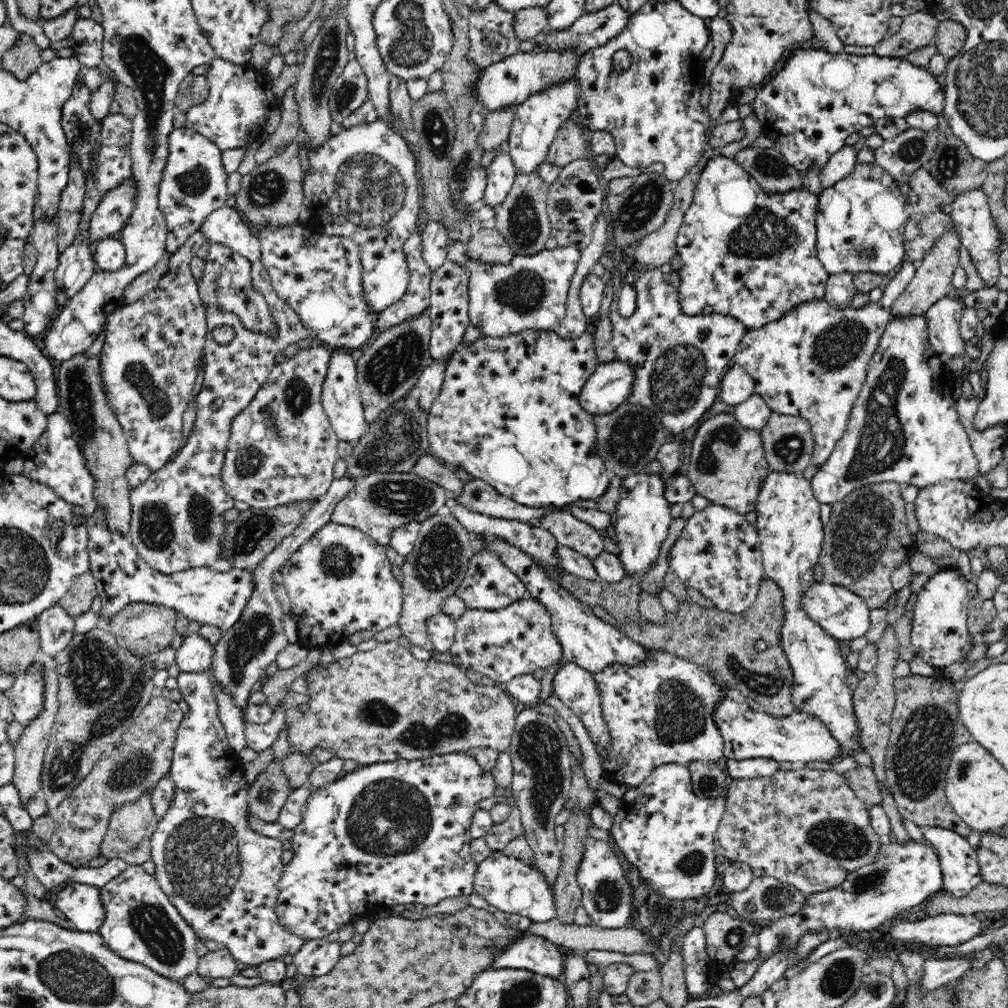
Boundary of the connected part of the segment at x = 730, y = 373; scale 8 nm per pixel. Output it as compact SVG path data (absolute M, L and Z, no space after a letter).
M734 363L722 378L719 395L726 404L736 406L748 400L754 390L751 376L742 366Z

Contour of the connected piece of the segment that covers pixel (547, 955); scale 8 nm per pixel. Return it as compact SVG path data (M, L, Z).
M533 934L522 936L520 940L514 940L508 948L502 948L492 964L494 969L527 969L556 980L561 978L563 966L559 947Z

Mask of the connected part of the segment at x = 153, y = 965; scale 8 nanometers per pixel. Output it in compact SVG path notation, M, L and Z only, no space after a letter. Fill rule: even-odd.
M127 866L126 871L105 884L99 893L104 909L104 918L97 933L105 940L108 948L114 954L121 956L124 960L143 964L156 974L176 982L196 973L199 961L199 957L196 955L198 939L193 928L190 928L190 925L180 916L176 907L162 892L158 881L146 873L142 866Z

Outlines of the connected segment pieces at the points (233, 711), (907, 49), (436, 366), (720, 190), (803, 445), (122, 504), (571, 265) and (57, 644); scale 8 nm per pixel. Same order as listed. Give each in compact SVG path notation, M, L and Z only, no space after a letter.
M213 682L213 684L214 692L216 692L216 701L218 701L219 718L224 724L230 746L238 754L247 747L244 740L242 713L240 713L239 708L234 706L233 700L221 691L219 684L217 682Z
M925 10L903 17L902 25L894 34L884 37L874 47L878 56L906 58L918 48L934 45L940 21Z
M450 356L439 359L433 358L432 362L422 370L417 383L418 401L420 401L422 409L428 411L434 399L439 395L445 380L446 366L448 366L449 360Z
M722 153L712 155L712 158L706 162L704 170L700 174L698 183L696 183L692 204L686 209L681 227L675 244L677 247L677 254L682 260L682 267L678 270L680 273L680 286L678 286L680 304L687 315L698 315L702 313L704 306L712 306L714 313L722 314L724 316L732 316L735 319L746 324L747 329L754 327L761 327L769 322L782 318L782 315L797 304L804 303L807 300L818 300L825 296L825 288L829 274L825 268L818 262L816 253L817 242L817 228L816 215L818 206L818 196L810 193L806 188L798 188L786 191L780 194L772 194L768 196L766 190L762 188L752 176L749 176L732 158L726 158Z
M772 413L766 426L759 430L769 470L800 475L811 464L814 454L814 437L811 424L799 416Z
M86 350L71 356L62 363L55 364L54 379L57 382L59 400L55 412L64 414L70 421L74 439L77 440L88 459L88 468L96 479L94 498L97 499L98 507L106 509L110 529L128 534L131 521L129 501L131 486L126 478L126 472L133 465L134 460L129 454L124 427L112 411L105 392L101 360L100 354L90 356Z
M450 242L447 260L469 272L469 326L479 330L481 338L506 338L524 330L555 331L567 308L567 296L581 251L575 247L557 247L533 255L514 254L510 262L484 263L470 257L465 244Z
M59 603L42 612L37 622L41 649L53 658L68 647L76 634L74 617Z

